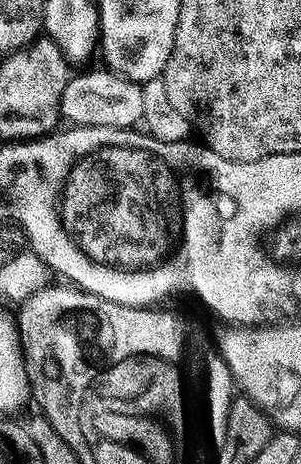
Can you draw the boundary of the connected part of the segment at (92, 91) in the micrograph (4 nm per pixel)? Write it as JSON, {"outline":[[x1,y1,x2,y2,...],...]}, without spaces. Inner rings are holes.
{"outline":[[108,69,75,74,66,83,58,102,58,113,67,124,76,127,124,127,133,128,142,123,144,97,139,84,113,73]]}

